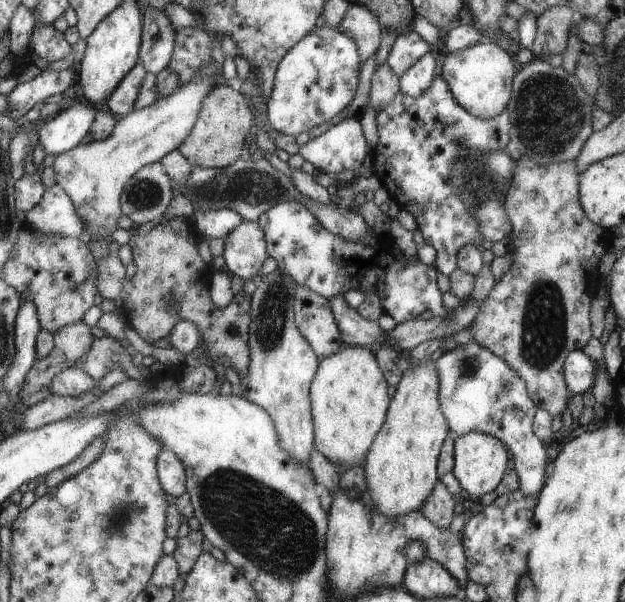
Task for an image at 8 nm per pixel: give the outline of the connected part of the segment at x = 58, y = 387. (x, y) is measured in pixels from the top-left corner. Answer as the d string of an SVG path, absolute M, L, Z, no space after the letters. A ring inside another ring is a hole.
M69 367L65 371L55 373L51 379L49 390L53 395L78 397L95 387L95 382L87 373L79 368Z

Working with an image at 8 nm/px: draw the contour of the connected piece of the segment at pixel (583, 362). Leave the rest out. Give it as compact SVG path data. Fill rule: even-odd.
M581 350L569 353L563 364L564 381L569 394L583 393L592 388L597 364Z

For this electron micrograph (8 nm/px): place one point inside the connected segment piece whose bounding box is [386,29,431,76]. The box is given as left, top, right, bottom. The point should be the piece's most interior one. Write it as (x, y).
(408, 47)

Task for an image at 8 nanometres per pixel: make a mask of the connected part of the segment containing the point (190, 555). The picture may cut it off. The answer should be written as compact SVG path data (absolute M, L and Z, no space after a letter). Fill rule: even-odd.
M190 530L185 536L175 538L172 557L176 559L179 566L180 578L184 579L192 572L197 557L207 552L207 542L204 531L201 530Z

